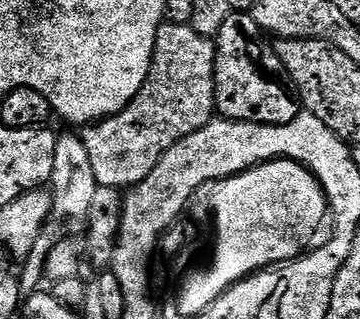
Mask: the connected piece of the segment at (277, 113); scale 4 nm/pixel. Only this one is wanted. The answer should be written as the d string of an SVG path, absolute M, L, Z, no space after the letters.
M227 22L219 28L214 38L214 47L214 103L217 113L223 119L256 124L282 124L290 123L299 114L299 103L254 66L248 52L248 42L240 31L235 30L233 23Z

